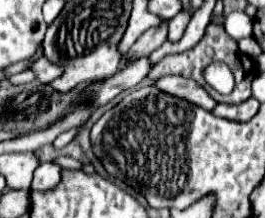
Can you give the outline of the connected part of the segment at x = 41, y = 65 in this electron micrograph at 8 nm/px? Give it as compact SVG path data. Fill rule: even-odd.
M45 56L43 58L39 58L33 66L31 66L31 70L37 74L37 78L43 82L43 84L47 84L47 82L51 82L51 80L55 80L55 78L59 78L63 72L63 68L57 64L53 64L53 62L49 62Z

